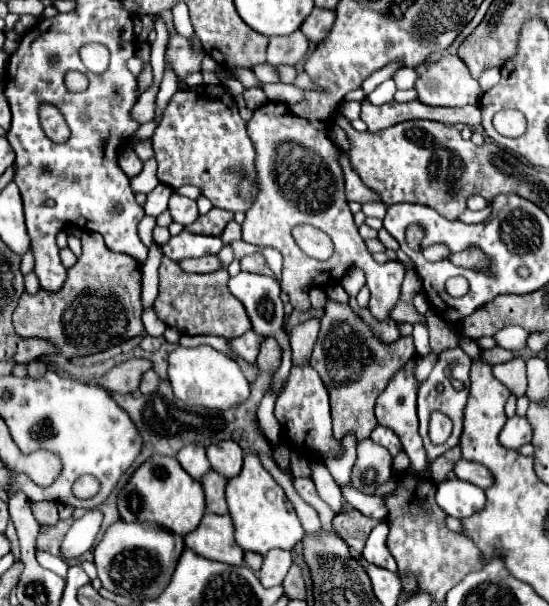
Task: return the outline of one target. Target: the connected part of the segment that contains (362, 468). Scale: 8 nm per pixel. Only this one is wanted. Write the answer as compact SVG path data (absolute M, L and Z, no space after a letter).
M362 440L358 444L358 458L352 468L350 484L364 492L374 494L378 486L382 486L392 476L392 456L386 448L380 444L368 440Z

